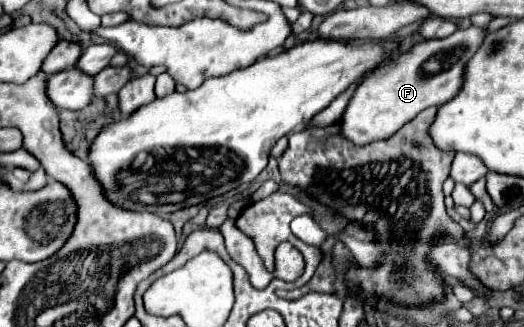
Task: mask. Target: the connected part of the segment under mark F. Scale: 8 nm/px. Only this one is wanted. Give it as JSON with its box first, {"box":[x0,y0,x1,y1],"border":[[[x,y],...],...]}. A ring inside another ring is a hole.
{"box":[337,26,483,146],"border":[[[471,26],[467,30],[457,30],[443,40],[423,40],[415,44],[409,54],[405,54],[405,58],[401,58],[401,62],[389,70],[389,74],[381,74],[381,78],[367,78],[357,86],[351,100],[347,102],[345,112],[337,120],[341,134],[355,146],[387,140],[421,110],[449,102],[449,98],[453,98],[461,88],[465,62],[475,54],[483,36],[483,28]]]}

